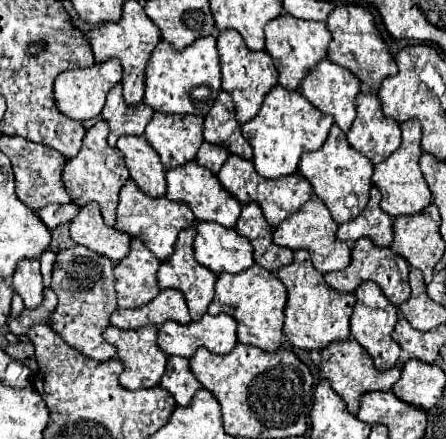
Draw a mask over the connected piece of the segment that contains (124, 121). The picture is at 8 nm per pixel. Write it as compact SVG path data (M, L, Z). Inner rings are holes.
M115 85L109 95L107 103L101 111L103 119L107 119L111 133L109 133L109 145L113 147L121 135L143 135L145 125L153 117L153 109L149 105L129 105L123 99L123 85Z

